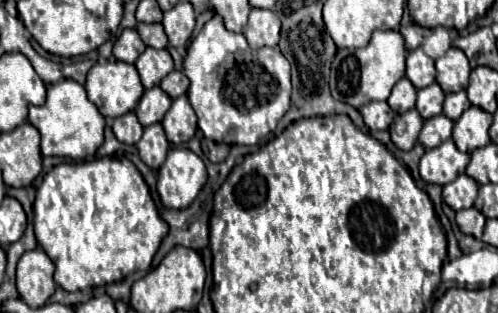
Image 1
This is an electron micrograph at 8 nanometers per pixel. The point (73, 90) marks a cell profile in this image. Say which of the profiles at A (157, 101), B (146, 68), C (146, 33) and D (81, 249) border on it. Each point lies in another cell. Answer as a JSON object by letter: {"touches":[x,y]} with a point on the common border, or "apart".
{"A":"apart","B":"apart","C":"apart","D":{"touches":[78,160]}}

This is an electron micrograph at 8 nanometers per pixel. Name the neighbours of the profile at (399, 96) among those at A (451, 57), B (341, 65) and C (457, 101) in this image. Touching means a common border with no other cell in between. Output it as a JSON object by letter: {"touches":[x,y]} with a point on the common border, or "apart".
{"A":"apart","B":{"touches":[394,85]},"C":"apart"}

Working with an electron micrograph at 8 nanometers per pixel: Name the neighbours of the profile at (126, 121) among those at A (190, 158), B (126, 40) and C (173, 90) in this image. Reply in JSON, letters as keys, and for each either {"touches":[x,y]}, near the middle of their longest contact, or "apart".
{"A":"apart","B":"apart","C":"apart"}

